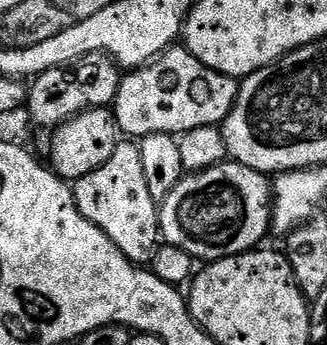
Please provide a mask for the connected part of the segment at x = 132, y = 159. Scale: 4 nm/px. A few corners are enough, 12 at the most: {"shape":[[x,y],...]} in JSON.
{"shape":[[138,144],[74,182],[75,202],[134,265],[161,244]]}

